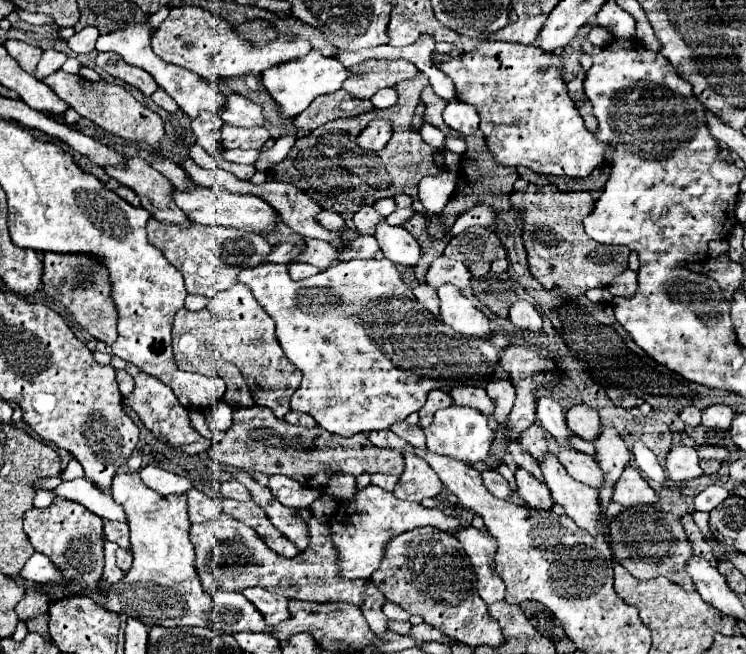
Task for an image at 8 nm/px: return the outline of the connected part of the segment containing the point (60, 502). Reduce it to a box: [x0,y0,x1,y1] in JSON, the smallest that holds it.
[24,498,104,594]

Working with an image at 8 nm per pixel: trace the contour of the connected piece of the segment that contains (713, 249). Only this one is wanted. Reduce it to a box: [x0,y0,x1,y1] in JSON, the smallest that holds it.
[708,240,728,258]

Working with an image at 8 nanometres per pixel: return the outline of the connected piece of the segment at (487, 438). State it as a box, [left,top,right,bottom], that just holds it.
[432,406,498,466]

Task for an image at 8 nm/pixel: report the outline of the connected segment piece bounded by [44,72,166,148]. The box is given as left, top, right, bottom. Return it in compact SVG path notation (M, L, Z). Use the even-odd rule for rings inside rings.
M56 72L56 74L50 74L44 78L44 84L50 86L62 100L66 100L80 116L92 120L96 126L100 126L102 130L110 132L110 134L116 134L124 140L130 140L130 142L144 142L148 146L154 146L158 148L160 146L160 140L164 138L166 130L164 130L164 120L148 110L146 106L142 106L126 88L122 86L116 86L116 84L108 84L104 80L100 82L90 82L82 76L74 76L74 74L68 74L68 72Z

